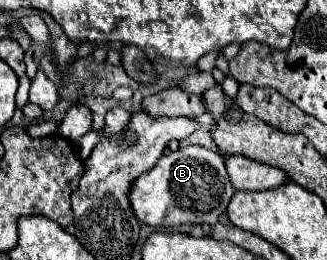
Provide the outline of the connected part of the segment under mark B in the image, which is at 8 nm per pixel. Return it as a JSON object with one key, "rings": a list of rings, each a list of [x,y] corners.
{"rings":[[[186,146],[184,150],[164,154],[154,164],[152,170],[138,176],[130,186],[128,200],[130,200],[134,216],[138,216],[140,222],[144,222],[148,226],[154,226],[154,228],[170,228],[170,226],[180,226],[180,224],[186,224],[186,222],[214,226],[214,224],[218,224],[220,214],[224,214],[232,194],[234,194],[234,188],[228,180],[224,158],[218,152],[212,152],[204,146]]]}

